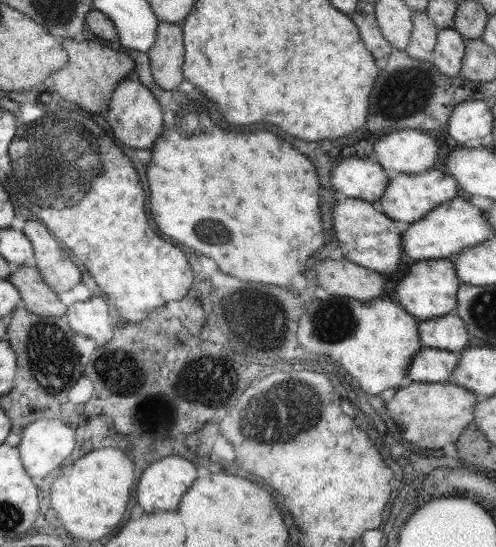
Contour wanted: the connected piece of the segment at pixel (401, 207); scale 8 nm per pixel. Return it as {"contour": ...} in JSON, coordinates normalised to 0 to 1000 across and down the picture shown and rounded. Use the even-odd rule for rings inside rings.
{"contour":[[[885,305],[865,309],[853,316],[804,316],[780,331],[780,342],[776,342],[776,349],[764,360],[762,369],[768,375],[768,389],[790,402],[792,408],[829,410],[849,402],[861,388],[867,388],[885,373],[919,360],[923,346],[925,340],[913,329],[913,322],[887,311]]]}

